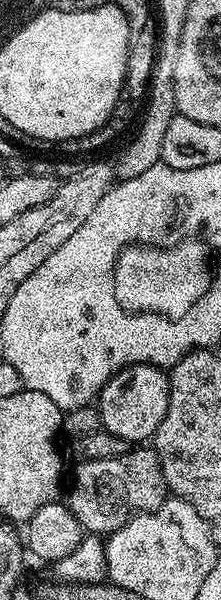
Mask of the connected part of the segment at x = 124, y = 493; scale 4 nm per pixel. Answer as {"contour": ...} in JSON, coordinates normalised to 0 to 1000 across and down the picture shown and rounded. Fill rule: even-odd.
{"contour":[[[602,743],[552,760],[371,767],[344,775],[330,802],[308,802],[303,838],[403,890],[489,890],[579,870],[624,853],[697,853],[756,832],[738,783],[706,753],[674,743]]]}

